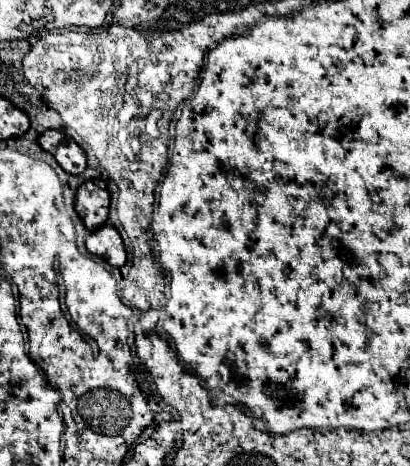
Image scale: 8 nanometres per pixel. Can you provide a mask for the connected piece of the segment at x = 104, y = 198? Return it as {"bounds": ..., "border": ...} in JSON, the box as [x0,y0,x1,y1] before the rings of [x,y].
{"bounds":[75,181,109,231],"border":[[[95,181],[81,183],[75,195],[75,211],[91,231],[105,225],[109,215],[109,191]]]}

